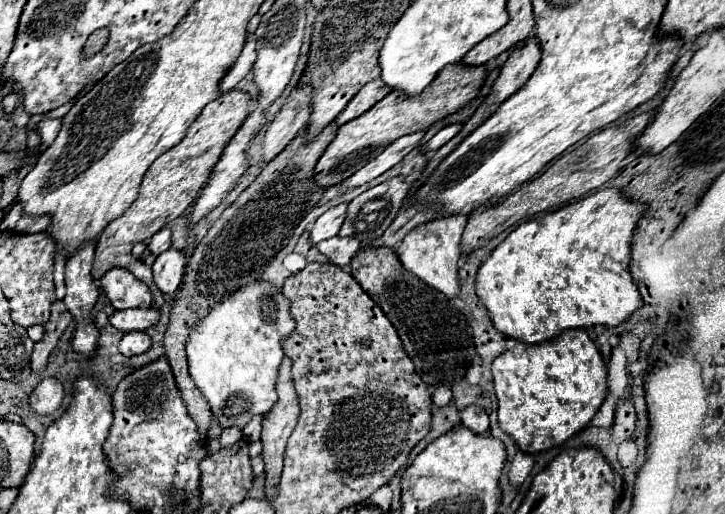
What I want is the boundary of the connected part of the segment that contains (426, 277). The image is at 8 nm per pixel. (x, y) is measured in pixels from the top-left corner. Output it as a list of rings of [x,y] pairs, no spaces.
[[[459,213],[459,215],[445,215],[433,221],[427,221],[419,227],[415,227],[413,231],[409,231],[401,243],[401,247],[397,249],[397,255],[403,263],[403,267],[411,273],[415,273],[421,281],[425,281],[427,285],[439,289],[443,295],[447,297],[455,297],[459,293],[459,285],[457,285],[457,271],[459,271],[459,243],[461,243],[461,233],[465,229],[467,223],[467,215]]]

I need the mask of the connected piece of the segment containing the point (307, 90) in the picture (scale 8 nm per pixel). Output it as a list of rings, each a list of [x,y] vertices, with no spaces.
[[[309,85],[293,87],[289,97],[285,99],[285,103],[277,111],[275,119],[271,121],[271,125],[269,125],[267,133],[265,133],[265,139],[263,139],[263,163],[261,163],[261,167],[265,167],[267,161],[271,161],[277,153],[281,153],[287,147],[287,143],[297,135],[297,131],[307,123],[309,113],[311,113],[311,87]]]

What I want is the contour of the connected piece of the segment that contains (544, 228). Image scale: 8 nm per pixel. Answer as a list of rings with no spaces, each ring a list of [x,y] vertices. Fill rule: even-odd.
[[[605,189],[585,199],[573,201],[553,213],[521,223],[479,267],[475,281],[477,297],[489,311],[495,329],[505,337],[513,337],[523,343],[535,345],[557,337],[565,329],[589,329],[595,325],[617,327],[625,319],[629,319],[637,309],[643,307],[637,285],[633,283],[627,269],[631,255],[631,239],[637,229],[637,221],[643,213],[643,203],[627,201],[623,193],[619,193],[619,189]],[[605,257],[617,261],[623,267],[621,273],[605,269]]]

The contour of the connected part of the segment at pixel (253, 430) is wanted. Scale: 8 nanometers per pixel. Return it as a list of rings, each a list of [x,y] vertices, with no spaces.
[[[255,415],[245,427],[243,427],[243,439],[245,441],[257,441],[261,437],[261,421],[263,421],[263,415]]]

